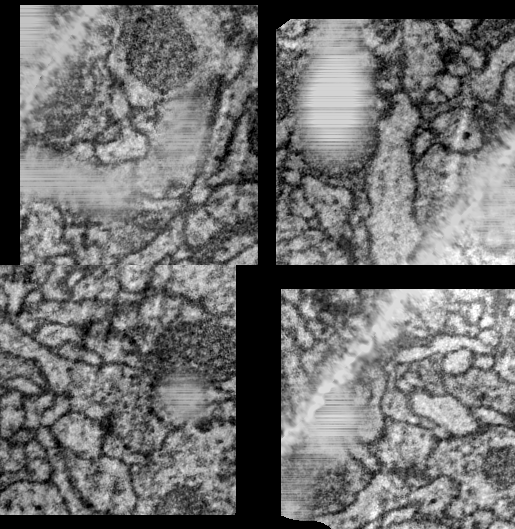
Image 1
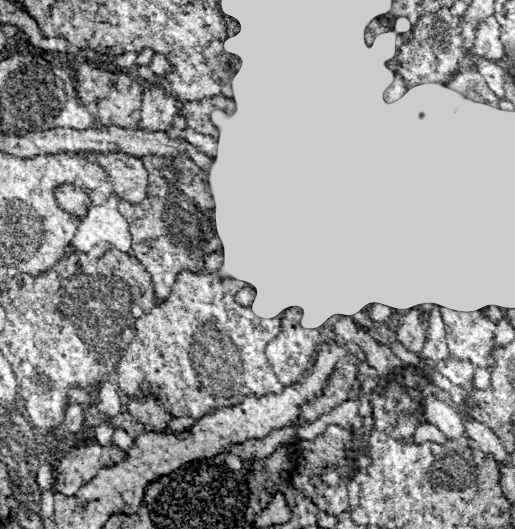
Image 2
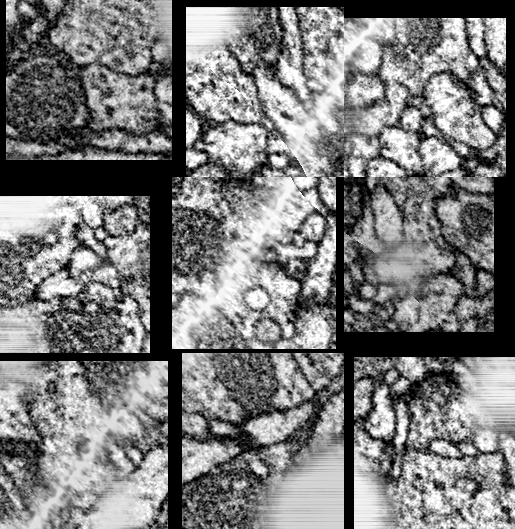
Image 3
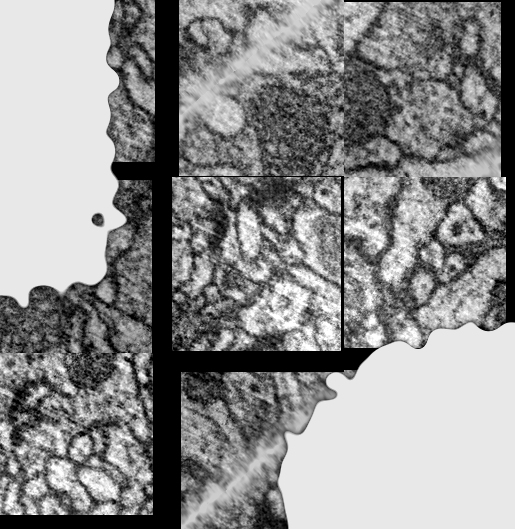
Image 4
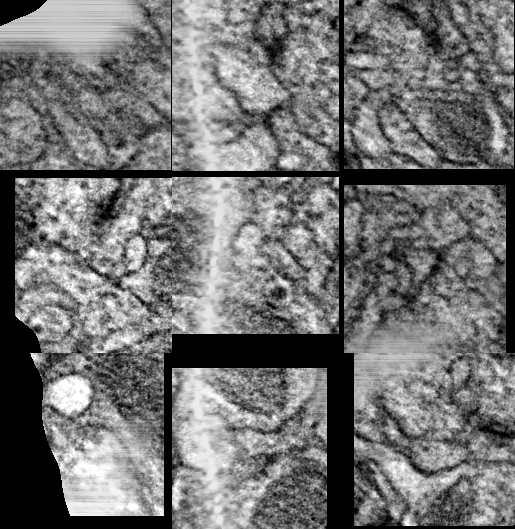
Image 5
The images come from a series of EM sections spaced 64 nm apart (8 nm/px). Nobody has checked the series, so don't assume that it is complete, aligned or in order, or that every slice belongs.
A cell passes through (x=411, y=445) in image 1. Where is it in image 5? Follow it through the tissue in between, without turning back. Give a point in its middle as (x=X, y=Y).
(x=484, y=264)

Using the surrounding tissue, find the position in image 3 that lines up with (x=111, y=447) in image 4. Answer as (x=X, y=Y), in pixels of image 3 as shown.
(x=446, y=116)

